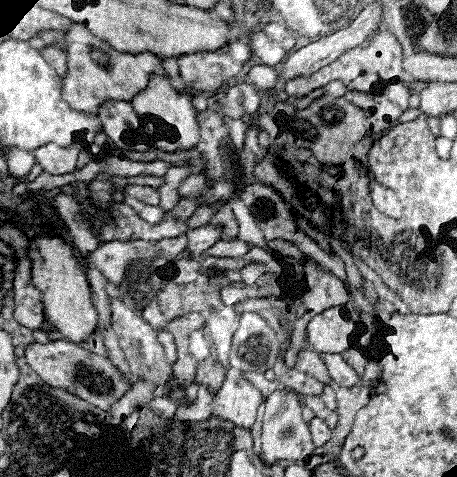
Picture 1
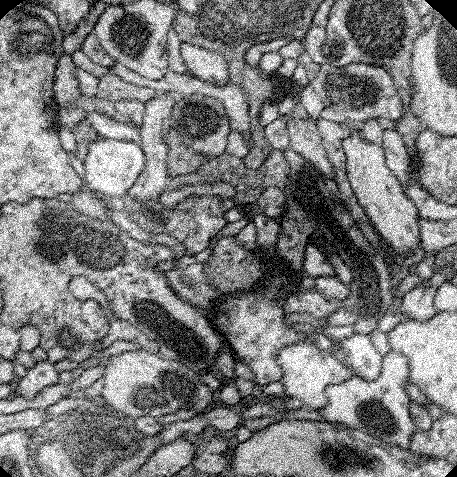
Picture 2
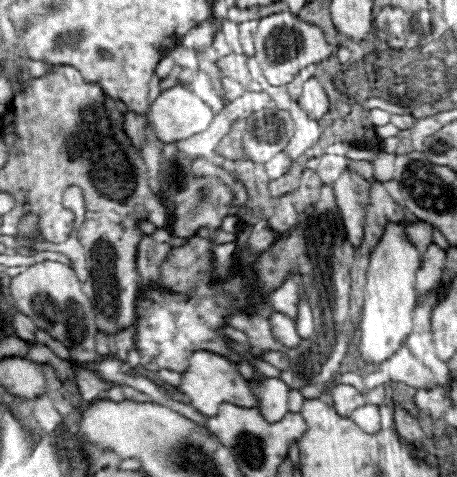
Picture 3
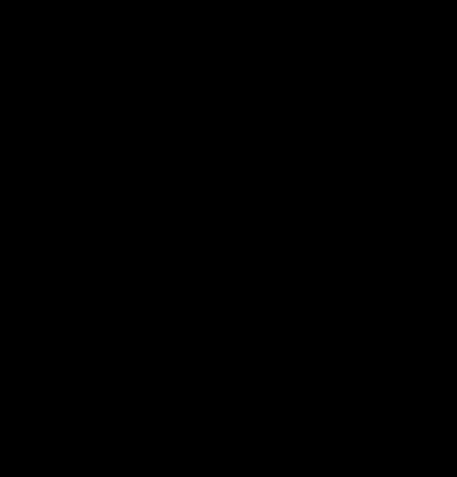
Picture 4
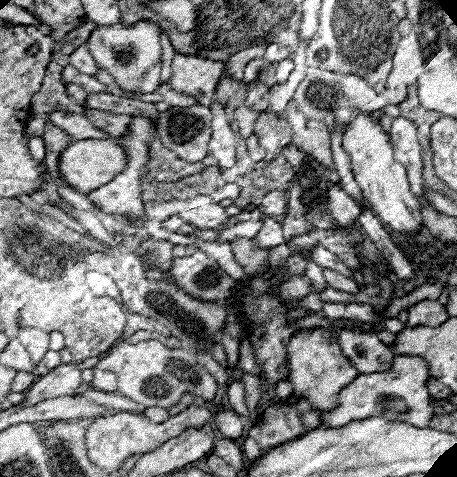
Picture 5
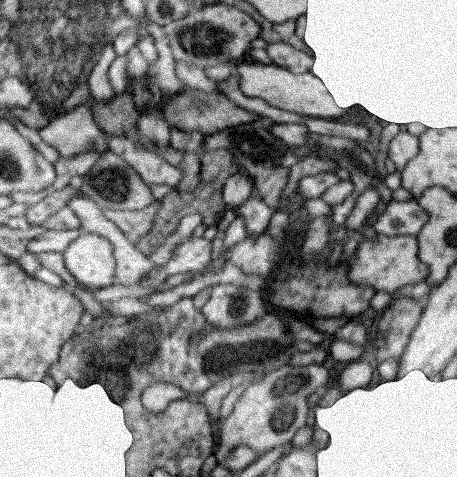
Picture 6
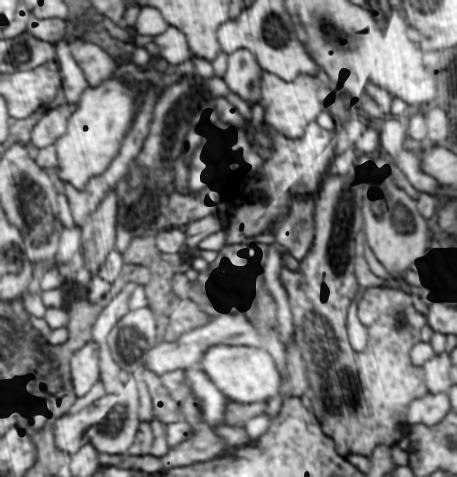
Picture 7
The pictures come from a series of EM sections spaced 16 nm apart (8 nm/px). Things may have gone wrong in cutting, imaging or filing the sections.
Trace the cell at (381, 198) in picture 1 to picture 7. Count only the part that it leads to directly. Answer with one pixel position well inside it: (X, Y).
(356, 330)

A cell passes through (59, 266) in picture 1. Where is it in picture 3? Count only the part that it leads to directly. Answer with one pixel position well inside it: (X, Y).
(385, 320)

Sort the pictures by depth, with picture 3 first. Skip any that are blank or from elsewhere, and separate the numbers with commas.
3, 2, 7, 6, 5, 1

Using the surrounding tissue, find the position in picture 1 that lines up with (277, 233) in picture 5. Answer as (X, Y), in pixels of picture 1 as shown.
(192, 240)

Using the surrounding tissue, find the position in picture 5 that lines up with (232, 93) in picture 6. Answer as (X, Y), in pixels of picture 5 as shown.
(336, 133)

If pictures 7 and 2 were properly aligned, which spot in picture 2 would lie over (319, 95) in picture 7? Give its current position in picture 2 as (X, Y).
(298, 399)

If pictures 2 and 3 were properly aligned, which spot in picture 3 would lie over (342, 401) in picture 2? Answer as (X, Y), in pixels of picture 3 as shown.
(230, 420)

